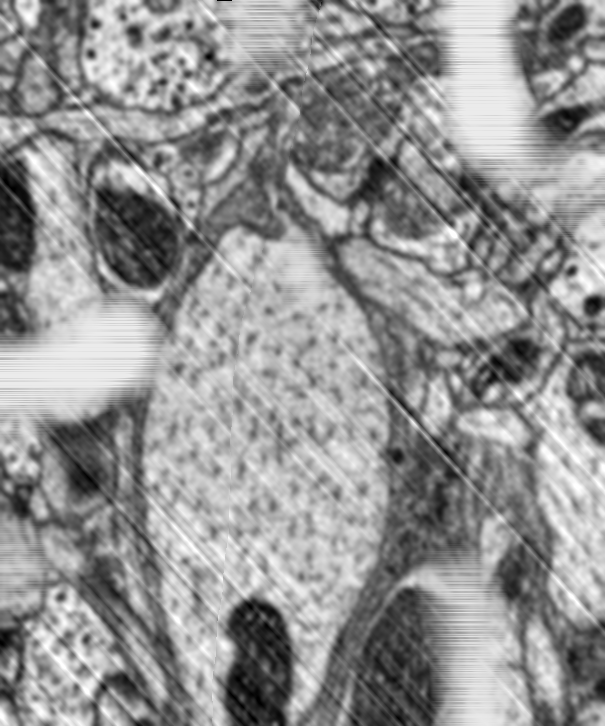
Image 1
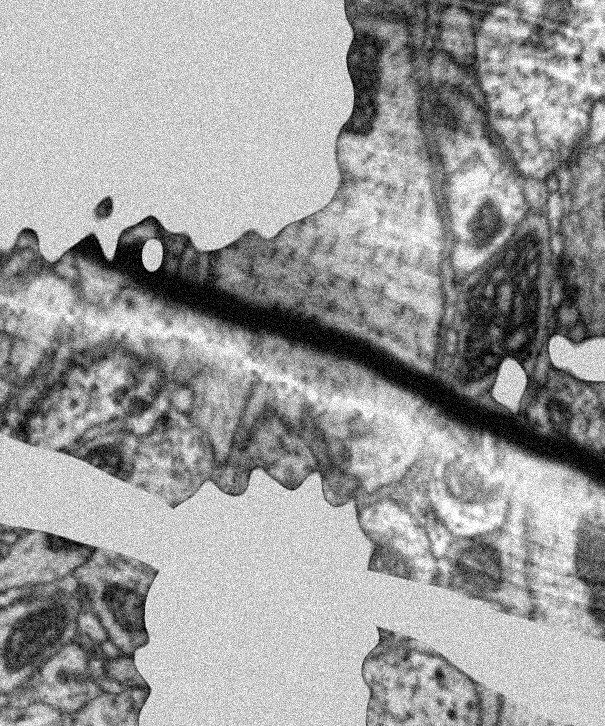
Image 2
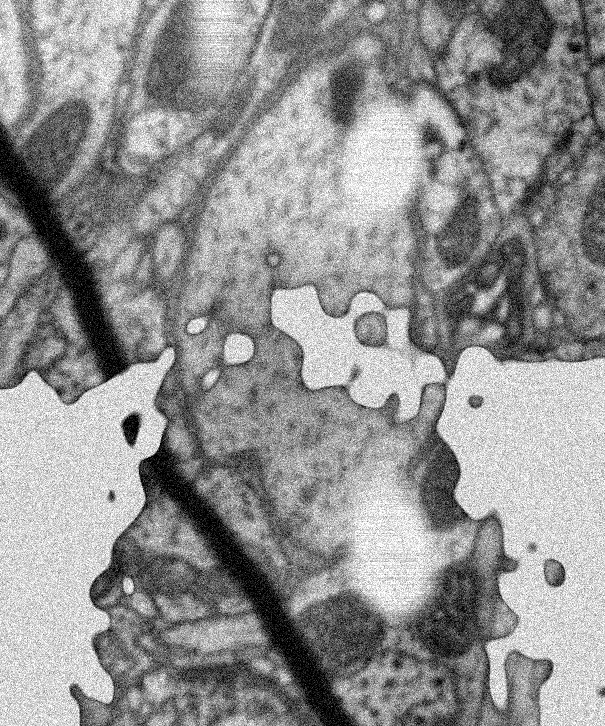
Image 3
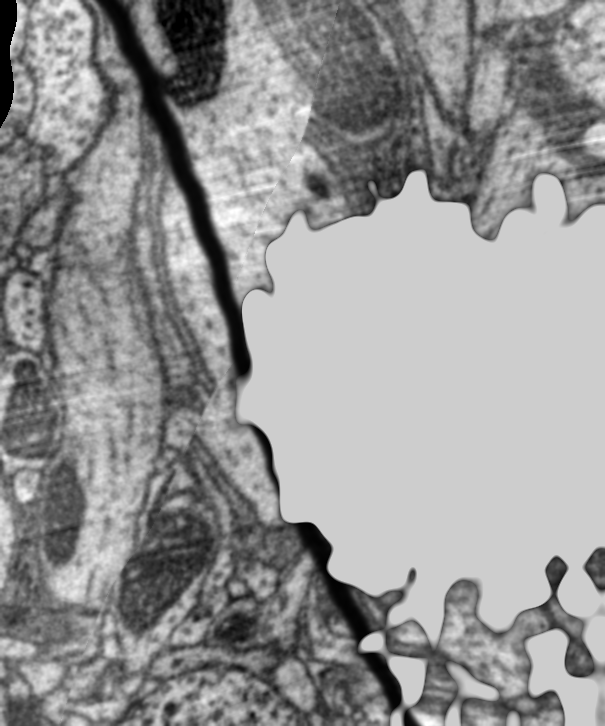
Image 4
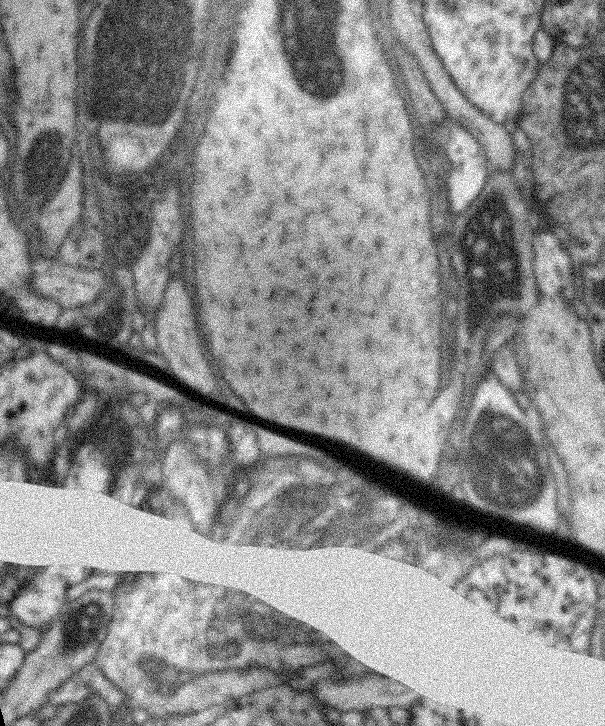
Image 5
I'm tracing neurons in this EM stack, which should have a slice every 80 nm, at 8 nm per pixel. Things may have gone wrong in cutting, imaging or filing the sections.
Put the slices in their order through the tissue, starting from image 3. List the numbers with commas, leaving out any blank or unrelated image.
3, 2, 5, 1, 4

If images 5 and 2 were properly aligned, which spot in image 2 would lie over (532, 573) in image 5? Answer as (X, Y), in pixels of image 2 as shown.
(431, 676)

